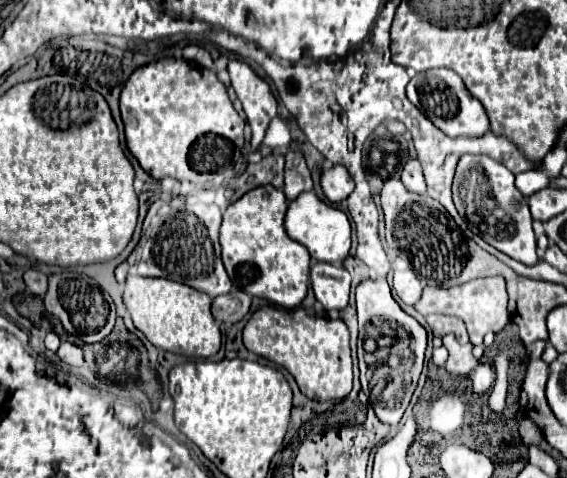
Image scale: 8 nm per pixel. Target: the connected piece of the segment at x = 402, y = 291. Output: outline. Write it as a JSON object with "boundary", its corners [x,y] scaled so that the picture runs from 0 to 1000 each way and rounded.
{"boundary":[[[697,567],[693,600],[704,626],[718,638],[732,638],[743,626],[743,592],[728,567]]]}

